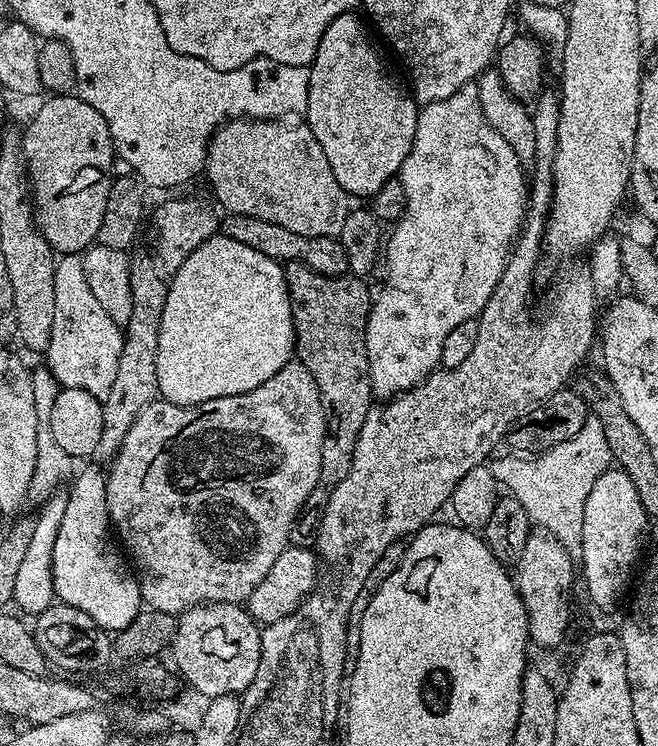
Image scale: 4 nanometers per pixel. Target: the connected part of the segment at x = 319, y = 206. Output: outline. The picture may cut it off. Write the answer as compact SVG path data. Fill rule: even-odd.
M241 118L220 125L208 144L207 176L212 183L212 192L216 195L217 202L225 204L228 212L262 218L278 226L292 224L292 220L288 220L288 200L292 200L292 204L300 200L298 234L303 236L339 237L350 211L348 193L342 190L342 186L338 186L338 178L334 178L334 170L330 170L330 162L326 162L326 154L322 154L322 146L311 132L310 125L300 118L296 121L282 120L282 118L270 120Z

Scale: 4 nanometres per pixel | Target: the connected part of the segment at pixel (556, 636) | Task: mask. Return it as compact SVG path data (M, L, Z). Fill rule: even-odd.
M532 530L526 538L525 545L522 546L521 560L514 567L514 579L516 581L516 589L520 591L520 597L528 611L528 634L534 641L535 647L537 644L540 648L556 648L563 642L564 635L568 632L568 623L572 620L572 564L574 568L574 558L562 546L562 542L558 542L558 538L554 538L550 533L543 530Z

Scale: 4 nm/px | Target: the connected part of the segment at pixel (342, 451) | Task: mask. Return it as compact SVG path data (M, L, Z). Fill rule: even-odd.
M287 262L283 269L292 303L292 325L296 328L294 352L316 379L315 388L320 392L328 418L320 481L318 486L314 486L306 505L307 511L298 524L299 531L312 534L320 527L321 509L328 503L328 495L350 470L362 422L366 422L366 414L374 406L366 354L366 326L374 296L368 293L365 281L353 274L323 276L298 262Z

